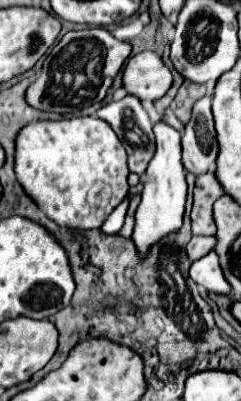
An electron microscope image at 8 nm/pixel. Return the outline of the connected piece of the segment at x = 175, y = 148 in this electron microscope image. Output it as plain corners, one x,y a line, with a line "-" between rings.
157,121
153,125
157,149
153,159
149,161
149,167
143,175
143,193
141,203
135,213
135,231
131,239
135,241
137,249
145,253
149,245
157,243
161,237
177,231
183,223
183,211
185,211
185,199
187,199
187,183
185,183
185,169
181,163
181,133
167,125
165,121

